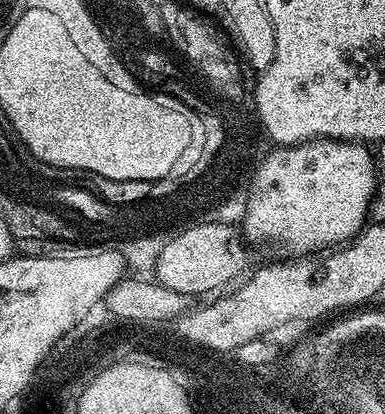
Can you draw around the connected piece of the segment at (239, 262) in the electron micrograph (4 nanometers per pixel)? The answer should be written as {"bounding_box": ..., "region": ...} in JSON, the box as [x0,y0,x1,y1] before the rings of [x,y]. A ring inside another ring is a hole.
{"bounding_box":[154,222,248,298],"region":[[[195,222],[190,226],[192,228],[184,227],[176,231],[174,233],[176,236],[160,250],[159,257],[155,260],[154,276],[158,283],[169,290],[177,290],[188,298],[195,298],[202,292],[214,293],[219,290],[214,288],[219,288],[230,280],[238,281],[248,271],[248,245],[244,237],[232,225]]]}

